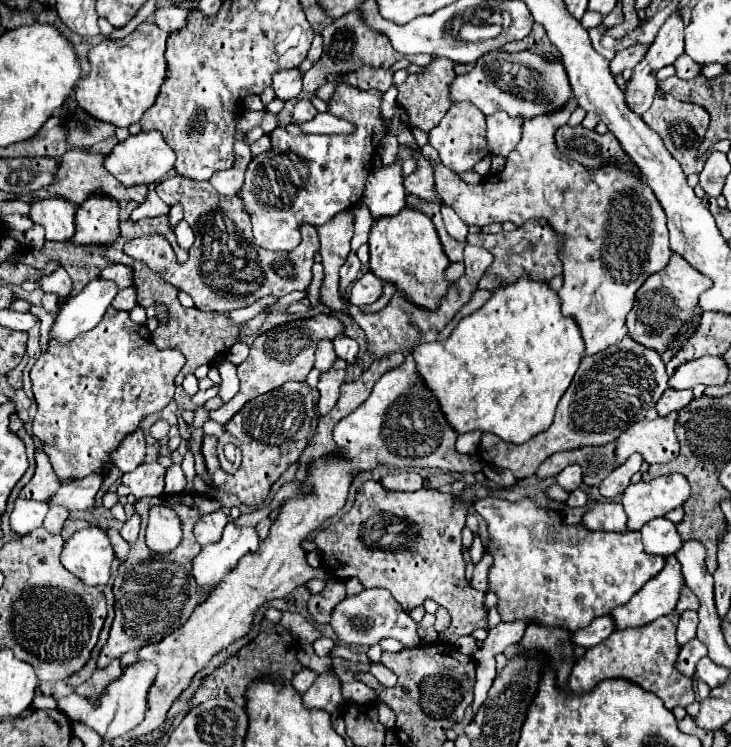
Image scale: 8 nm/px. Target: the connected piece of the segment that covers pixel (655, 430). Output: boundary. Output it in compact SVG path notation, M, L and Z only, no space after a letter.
M677 412L659 416L657 420L643 420L629 426L617 438L617 462L625 462L631 454L643 454L649 464L671 462L679 454L679 440L675 436Z

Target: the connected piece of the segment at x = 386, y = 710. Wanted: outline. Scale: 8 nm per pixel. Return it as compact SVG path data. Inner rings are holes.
M377 702L377 714L379 714L379 722L387 728L387 730L395 730L395 720L397 720L397 716L395 716L395 712L385 704L385 702Z

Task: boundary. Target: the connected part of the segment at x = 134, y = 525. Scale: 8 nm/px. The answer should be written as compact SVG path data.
M135 514L133 518L129 518L129 520L123 524L121 536L123 536L129 544L133 544L133 542L137 540L137 534L139 534L139 516Z

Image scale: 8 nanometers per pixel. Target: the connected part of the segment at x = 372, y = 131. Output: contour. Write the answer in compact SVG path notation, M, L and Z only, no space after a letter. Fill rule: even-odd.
M341 82L331 100L327 102L329 114L347 120L353 124L353 132L349 134L301 134L291 136L283 128L271 132L271 150L255 156L245 174L245 184L239 196L243 198L249 214L253 216L253 236L255 244L267 250L293 250L301 242L299 224L307 222L313 226L325 224L335 214L349 210L351 206L361 202L365 180L371 172L371 162L377 152L377 144L387 134L385 120L381 118L381 102L383 94L379 90L359 90L347 82Z

